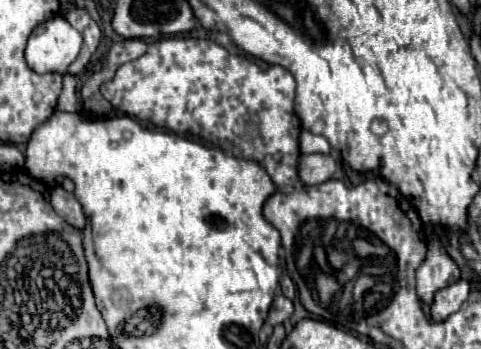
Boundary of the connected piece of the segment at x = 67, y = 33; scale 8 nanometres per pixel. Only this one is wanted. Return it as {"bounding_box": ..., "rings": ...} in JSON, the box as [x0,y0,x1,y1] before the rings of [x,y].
{"bounding_box":[26,16,82,74],"rings":[[[62,16],[38,24],[26,44],[26,64],[36,74],[64,74],[76,60],[82,46],[82,36]]]}

